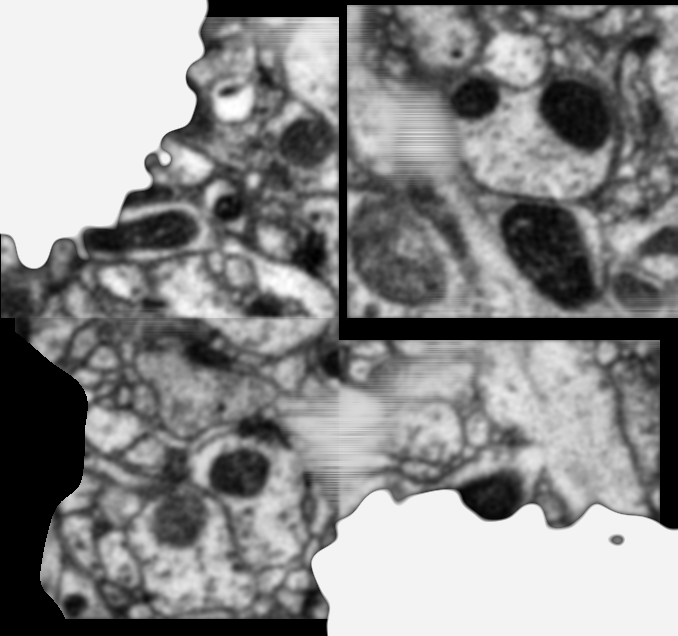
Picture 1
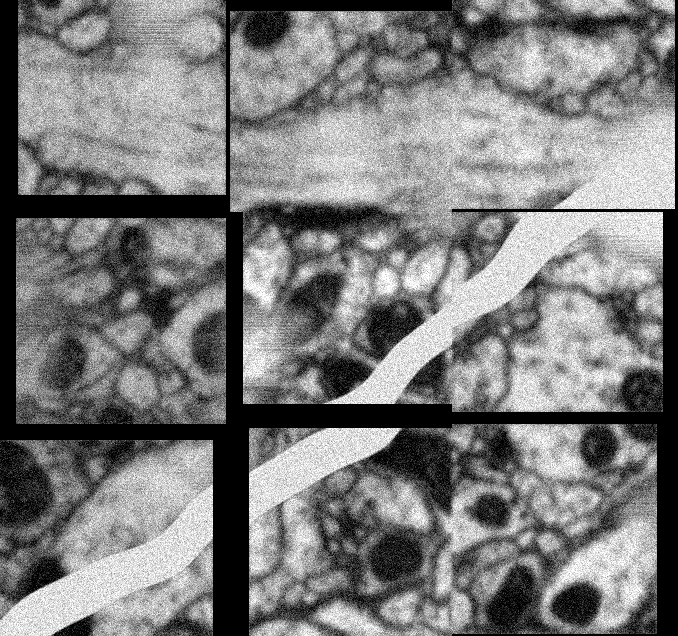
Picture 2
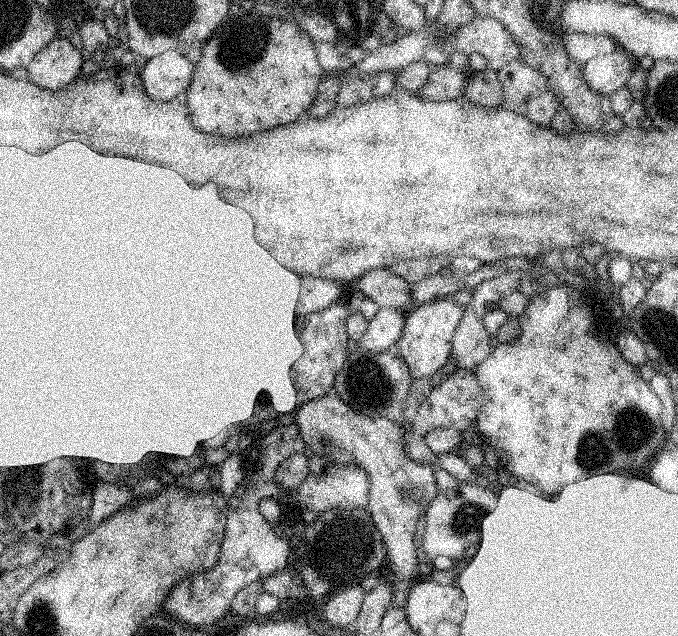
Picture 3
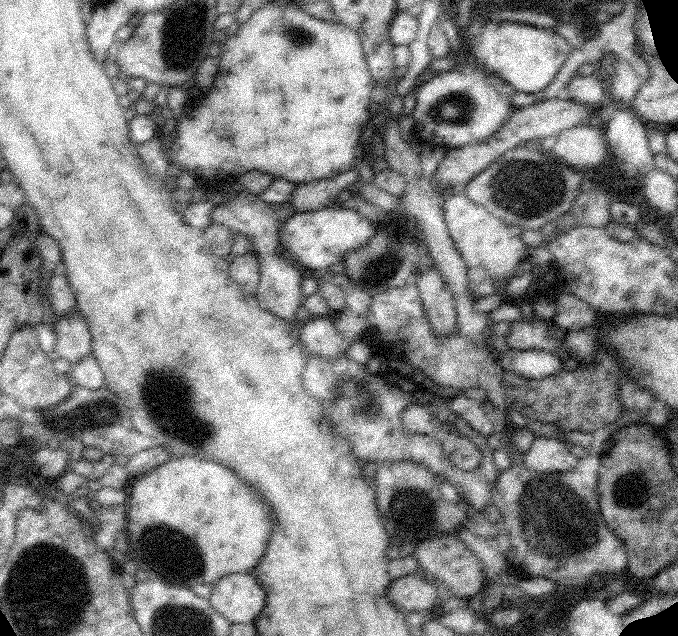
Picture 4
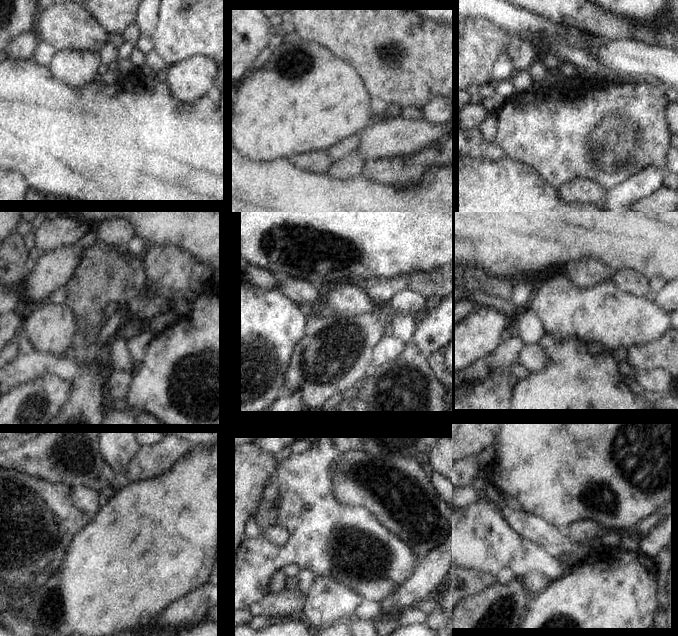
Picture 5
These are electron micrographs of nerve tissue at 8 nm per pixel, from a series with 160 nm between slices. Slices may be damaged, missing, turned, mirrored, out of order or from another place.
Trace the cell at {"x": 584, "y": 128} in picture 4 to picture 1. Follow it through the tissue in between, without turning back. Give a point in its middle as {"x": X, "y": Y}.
{"x": 148, "y": 452}

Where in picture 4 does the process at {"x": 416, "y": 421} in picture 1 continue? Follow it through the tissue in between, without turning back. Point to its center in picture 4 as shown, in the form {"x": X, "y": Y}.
{"x": 278, "y": 292}

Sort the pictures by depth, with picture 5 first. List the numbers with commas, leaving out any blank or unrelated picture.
5, 2, 3, 4, 1

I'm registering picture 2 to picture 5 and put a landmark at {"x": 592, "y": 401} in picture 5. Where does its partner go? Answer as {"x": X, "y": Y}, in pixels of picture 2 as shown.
{"x": 594, "y": 356}

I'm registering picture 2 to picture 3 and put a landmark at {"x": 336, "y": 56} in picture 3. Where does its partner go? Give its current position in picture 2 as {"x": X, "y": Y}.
{"x": 346, "y": 33}

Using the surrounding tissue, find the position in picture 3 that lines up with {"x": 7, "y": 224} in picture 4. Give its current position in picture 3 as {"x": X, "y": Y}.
{"x": 603, "y": 95}

